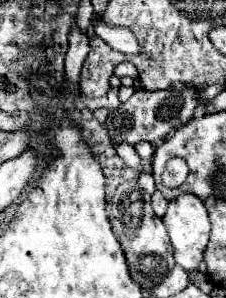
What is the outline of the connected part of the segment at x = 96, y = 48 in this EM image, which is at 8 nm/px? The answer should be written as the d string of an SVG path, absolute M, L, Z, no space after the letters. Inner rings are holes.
M103 39L91 41L91 53L83 65L79 81L81 93L85 97L103 97L109 91L109 79L113 75L113 69L121 63L119 55L123 55L125 61L125 53L111 49Z

